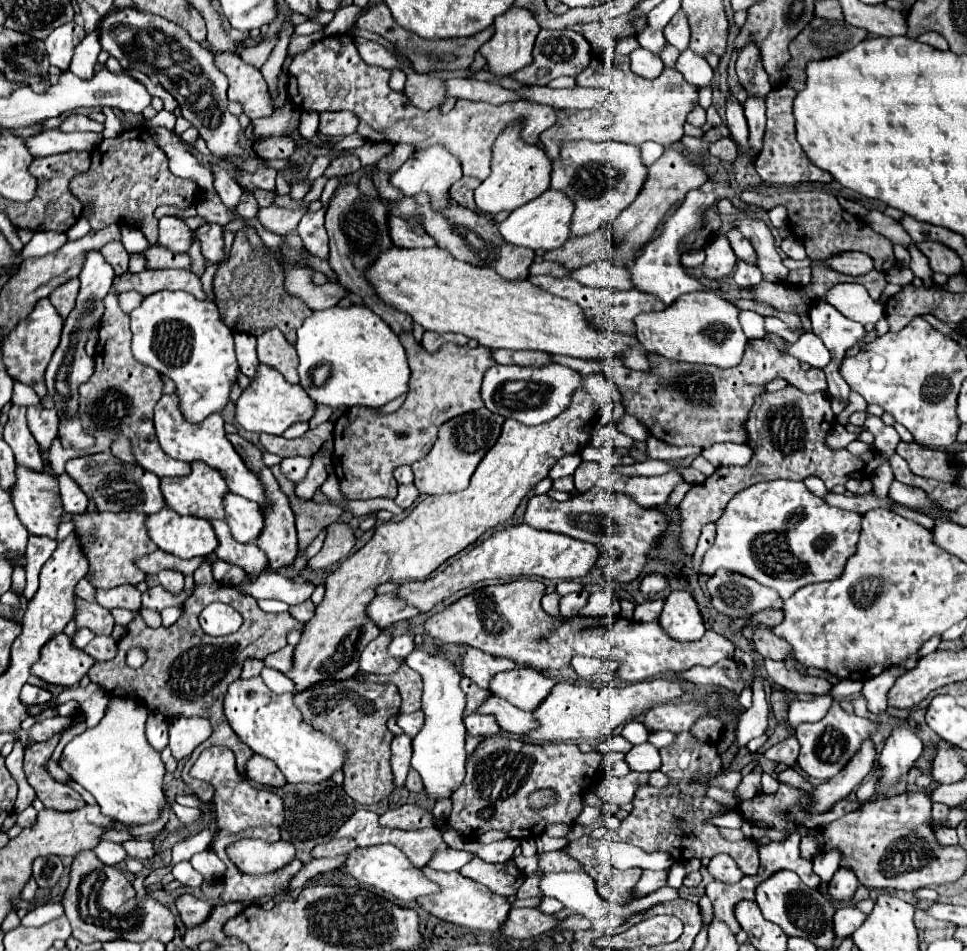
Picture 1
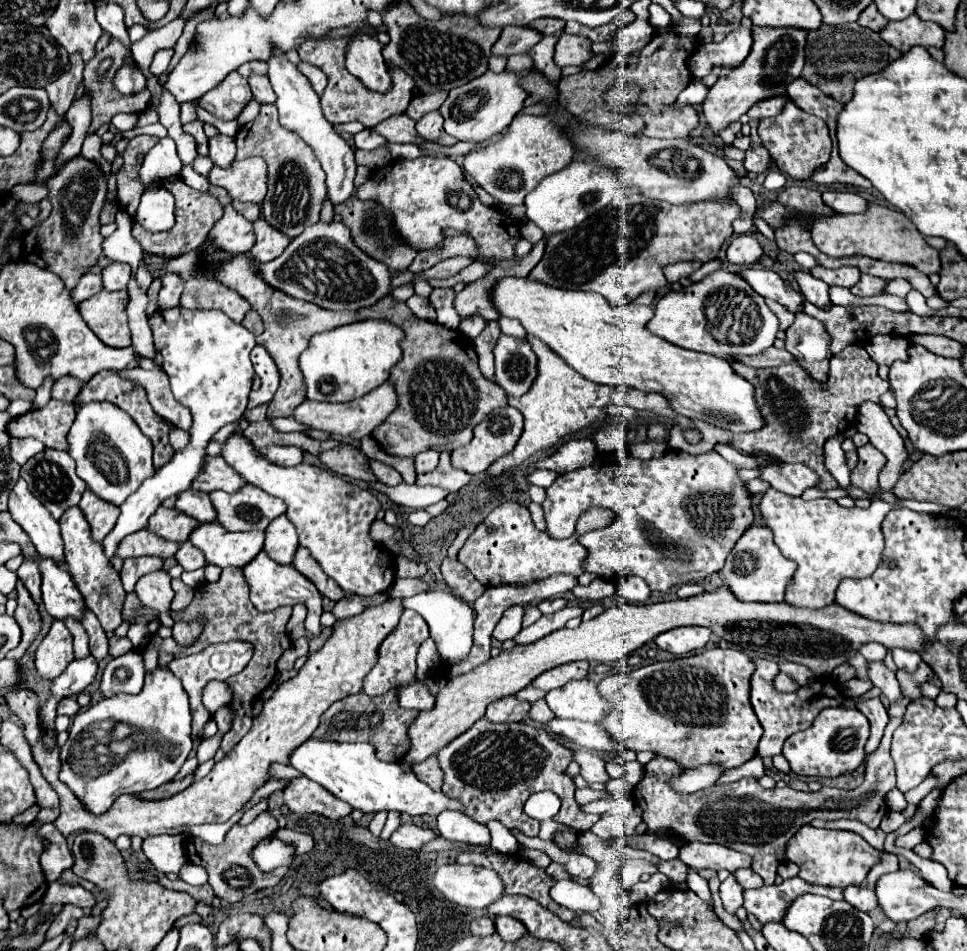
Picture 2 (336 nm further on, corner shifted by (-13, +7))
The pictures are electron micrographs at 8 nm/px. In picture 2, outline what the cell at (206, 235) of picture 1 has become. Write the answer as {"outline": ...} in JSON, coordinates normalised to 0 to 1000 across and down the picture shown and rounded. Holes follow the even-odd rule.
{"outline":[[[272,229],[264,233],[264,248],[266,248],[266,254],[260,261],[257,269],[262,269],[266,275],[280,275],[289,271],[297,261],[297,257],[301,257],[299,248],[280,240]]]}

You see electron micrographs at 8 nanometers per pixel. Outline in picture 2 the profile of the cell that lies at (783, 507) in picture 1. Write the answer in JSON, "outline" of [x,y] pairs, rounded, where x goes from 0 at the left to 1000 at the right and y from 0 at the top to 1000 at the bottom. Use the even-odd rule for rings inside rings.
{"outline":[[[795,513],[787,526],[787,540],[791,551],[801,562],[801,572],[810,585],[824,591],[824,601],[818,616],[814,618],[812,633],[832,639],[853,639],[863,633],[863,620],[872,608],[895,608],[911,591],[913,580],[913,545],[926,536],[937,533],[947,538],[976,542],[980,534],[962,528],[933,526],[931,530],[917,530],[903,526],[899,534],[870,534],[863,526],[830,526]]]}

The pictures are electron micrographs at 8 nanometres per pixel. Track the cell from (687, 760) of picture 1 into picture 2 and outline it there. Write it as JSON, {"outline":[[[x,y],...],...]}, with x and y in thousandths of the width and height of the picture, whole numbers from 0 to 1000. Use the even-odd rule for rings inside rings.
{"outline":[[[921,753],[909,787],[897,795],[897,803],[905,803],[905,826],[901,835],[897,835],[895,829],[863,831],[859,826],[853,826],[841,835],[824,833],[816,826],[791,831],[781,818],[768,818],[758,824],[737,826],[729,833],[702,835],[690,826],[690,820],[702,816],[704,805],[686,795],[679,795],[667,805],[667,814],[657,826],[655,835],[659,845],[665,850],[665,864],[669,864],[671,873],[690,871],[708,885],[748,887],[756,894],[775,898],[779,902],[779,915],[789,923],[791,930],[799,930],[804,923],[804,911],[810,906],[812,887],[830,866],[839,866],[843,860],[882,860],[897,866],[899,871],[909,871],[911,860],[917,856],[915,837],[921,829],[926,829],[926,801],[919,791],[921,774],[930,761],[932,755]]]}

